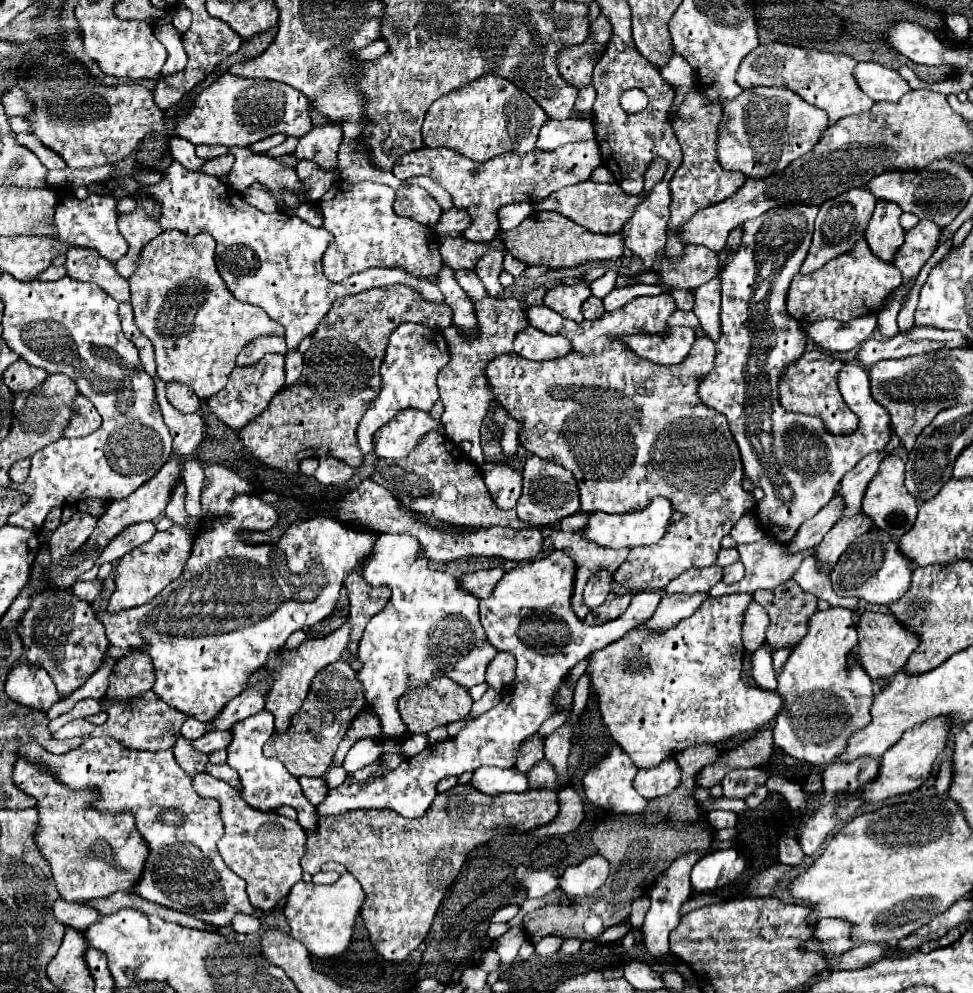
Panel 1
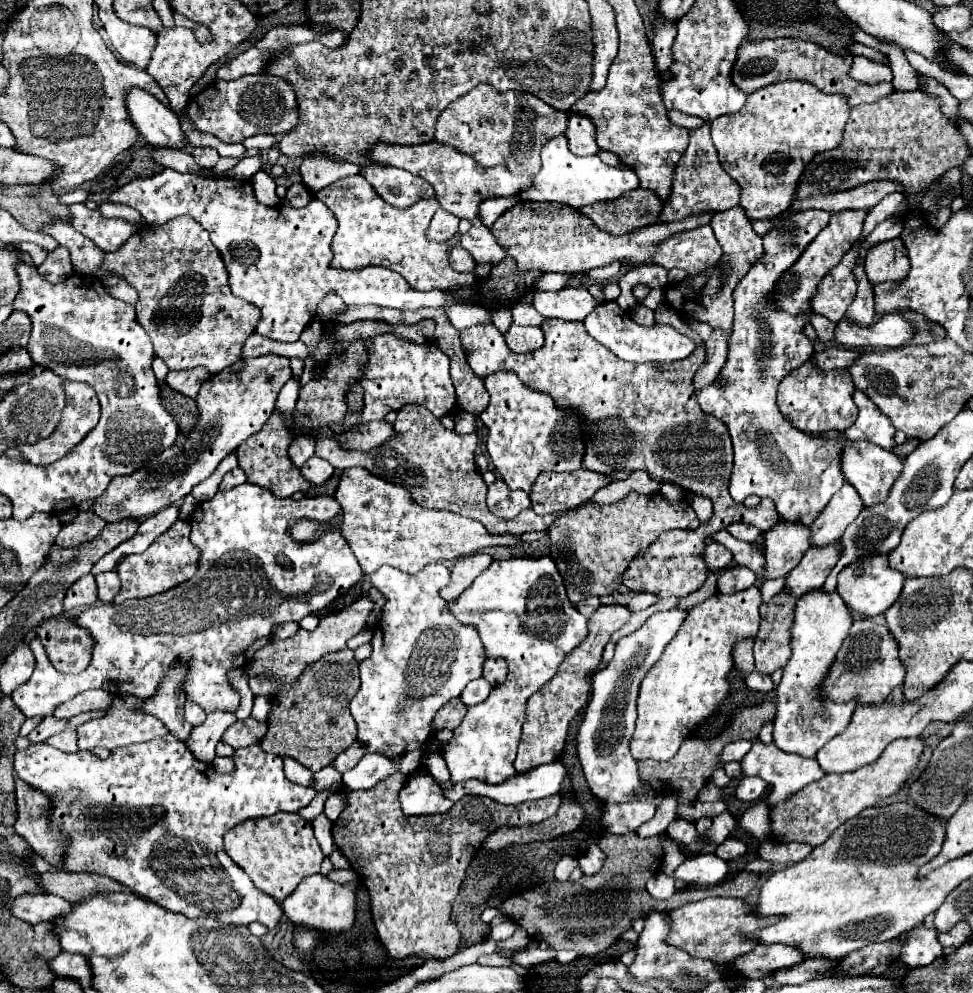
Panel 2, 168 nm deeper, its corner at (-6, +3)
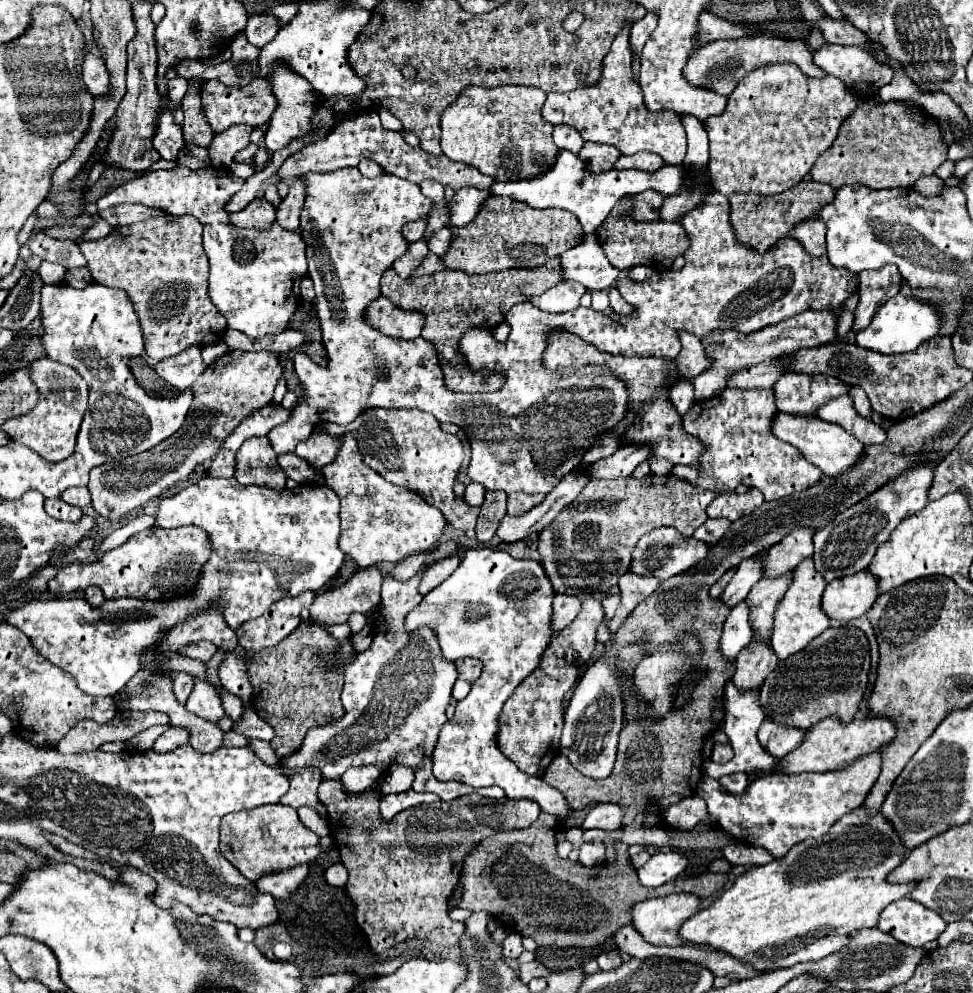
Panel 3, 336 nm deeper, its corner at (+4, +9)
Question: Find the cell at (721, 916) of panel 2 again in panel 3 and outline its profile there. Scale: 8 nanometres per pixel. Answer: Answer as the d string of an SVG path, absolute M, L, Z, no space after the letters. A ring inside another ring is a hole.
M692 893L666 895L656 899L646 899L632 909L632 925L640 931L640 935L660 947L698 947L696 943L686 943L678 939L678 927L690 915L696 915L700 907L700 897Z

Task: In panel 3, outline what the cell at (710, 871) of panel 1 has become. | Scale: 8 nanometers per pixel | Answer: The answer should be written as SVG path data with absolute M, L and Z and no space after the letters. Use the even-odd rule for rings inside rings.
M678 851L656 853L646 865L638 869L640 883L646 887L660 887L670 879L676 879L688 869L688 857Z

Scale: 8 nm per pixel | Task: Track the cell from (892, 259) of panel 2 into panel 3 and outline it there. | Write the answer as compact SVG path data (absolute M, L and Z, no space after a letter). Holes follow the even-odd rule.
M884 265L880 269L860 271L858 273L858 291L860 291L860 303L854 311L854 331L864 329L870 319L874 317L876 309L898 295L902 289L902 275L898 267Z

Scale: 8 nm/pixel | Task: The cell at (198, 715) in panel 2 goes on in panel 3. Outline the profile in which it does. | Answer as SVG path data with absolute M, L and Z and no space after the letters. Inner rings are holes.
M178 673L174 675L174 695L176 695L176 701L180 705L186 705L186 699L190 697L192 693L192 677L186 675L186 673Z

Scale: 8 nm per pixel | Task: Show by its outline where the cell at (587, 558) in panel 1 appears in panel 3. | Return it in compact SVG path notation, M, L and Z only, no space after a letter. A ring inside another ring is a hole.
M672 473L664 477L648 475L644 479L596 479L590 481L578 499L570 503L570 507L562 509L558 519L550 523L550 527L542 529L538 533L538 551L542 557L542 567L554 587L556 593L568 593L568 595L582 595L582 593L608 593L618 579L630 569L630 559L634 553L634 547L638 545L638 539L646 535L646 531L654 531L654 527L670 525L678 529L682 535L692 537L694 531L706 521L706 507L712 503L716 495L710 491L702 491L692 487L686 481L676 479Z

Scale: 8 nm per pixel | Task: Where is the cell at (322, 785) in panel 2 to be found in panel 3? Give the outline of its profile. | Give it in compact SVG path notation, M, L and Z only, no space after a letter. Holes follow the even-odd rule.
M300 767L296 769L296 773L290 779L290 789L286 793L286 797L282 797L284 805L292 805L294 809L308 805L318 811L318 814L327 818L327 810L324 805L319 801L318 785L322 783L322 773L318 767Z

